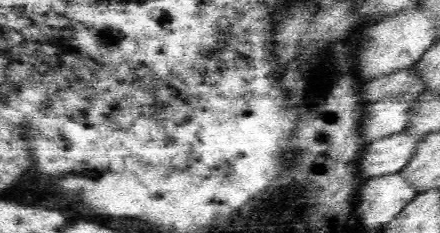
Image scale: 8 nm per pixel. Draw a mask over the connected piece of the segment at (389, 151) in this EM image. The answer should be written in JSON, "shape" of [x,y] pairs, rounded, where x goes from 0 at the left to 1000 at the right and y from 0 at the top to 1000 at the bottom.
{"shape":[[[918,562],[834,614],[818,695],[823,760],[864,760],[914,734],[936,682],[950,609],[950,597]]]}

